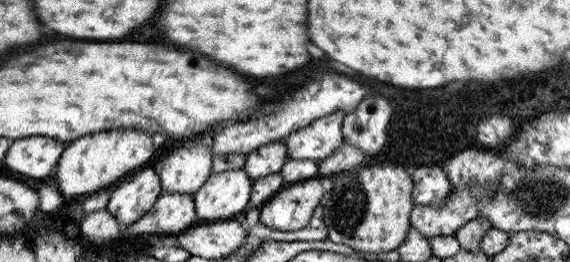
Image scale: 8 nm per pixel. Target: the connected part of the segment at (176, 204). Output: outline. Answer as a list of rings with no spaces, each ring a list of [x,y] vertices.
[[[193,193],[161,194],[141,219],[122,228],[121,236],[160,235],[170,240],[195,224]]]

